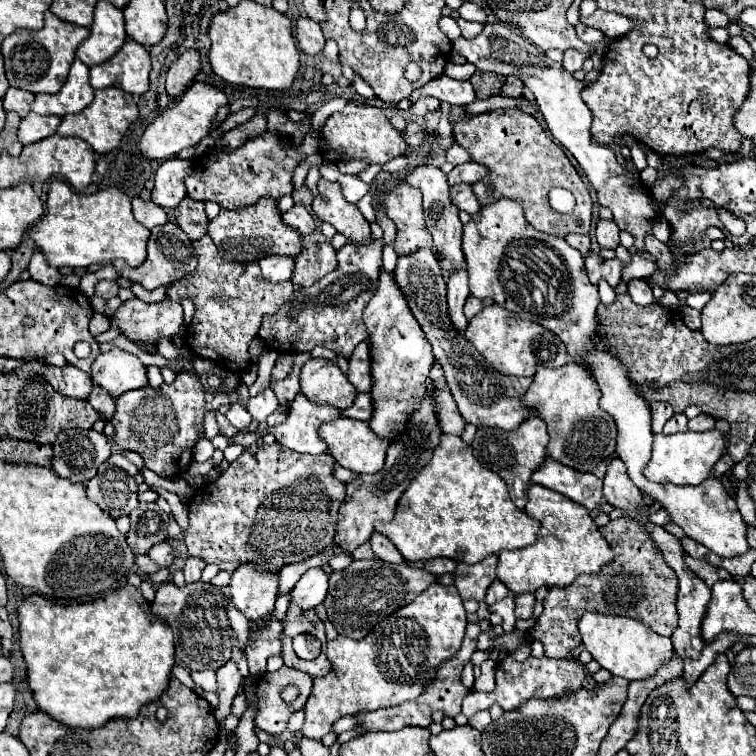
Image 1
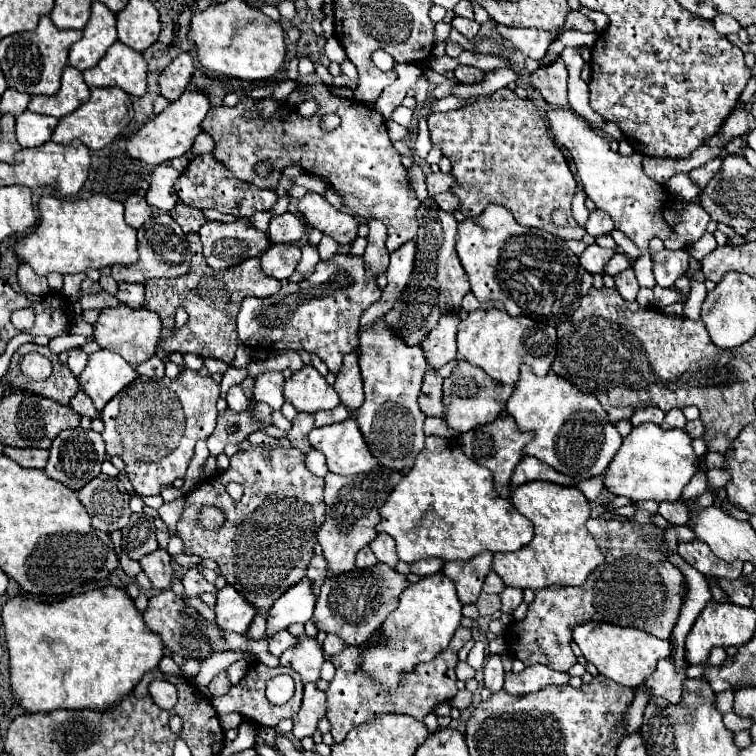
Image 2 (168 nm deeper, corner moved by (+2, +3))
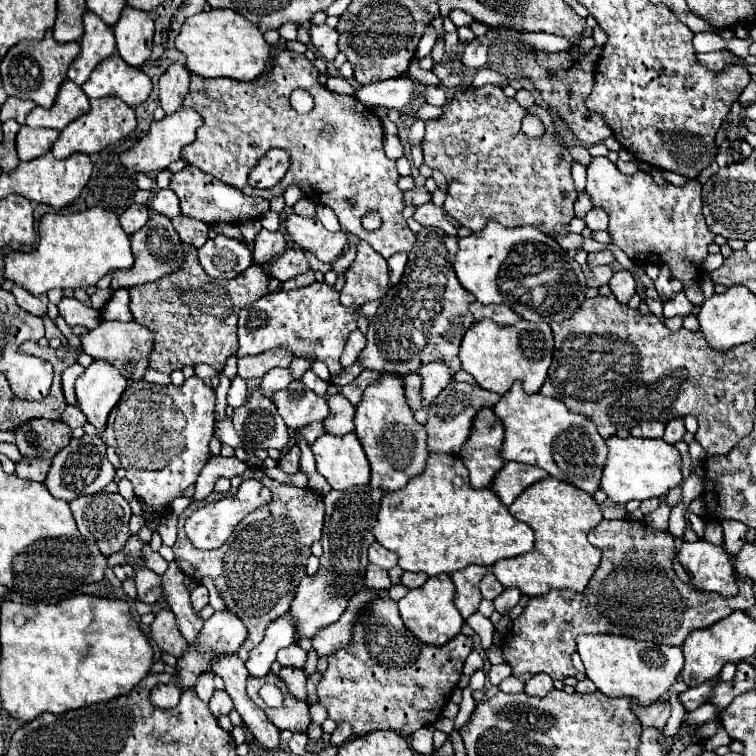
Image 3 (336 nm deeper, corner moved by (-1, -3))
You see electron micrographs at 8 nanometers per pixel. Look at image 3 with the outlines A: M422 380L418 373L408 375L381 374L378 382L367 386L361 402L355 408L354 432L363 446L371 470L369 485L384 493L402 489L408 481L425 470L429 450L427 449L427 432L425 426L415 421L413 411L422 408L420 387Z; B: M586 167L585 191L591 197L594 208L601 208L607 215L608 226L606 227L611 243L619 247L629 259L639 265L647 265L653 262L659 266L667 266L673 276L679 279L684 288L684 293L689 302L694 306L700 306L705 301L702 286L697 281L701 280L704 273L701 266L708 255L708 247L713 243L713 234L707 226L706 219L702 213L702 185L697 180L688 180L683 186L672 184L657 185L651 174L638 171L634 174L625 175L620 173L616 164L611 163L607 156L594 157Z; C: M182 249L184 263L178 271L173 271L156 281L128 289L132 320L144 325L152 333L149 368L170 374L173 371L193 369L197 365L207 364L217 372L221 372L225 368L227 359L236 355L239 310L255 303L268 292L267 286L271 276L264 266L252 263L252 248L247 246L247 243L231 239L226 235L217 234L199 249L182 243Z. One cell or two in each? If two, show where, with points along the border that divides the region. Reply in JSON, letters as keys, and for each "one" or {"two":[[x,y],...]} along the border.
{"A":{"two":[[402,376],[403,394],[407,405],[413,410]]},"B":"one","C":{"two":[[198,249],[196,251],[198,264],[211,277],[233,278],[252,263]]}}

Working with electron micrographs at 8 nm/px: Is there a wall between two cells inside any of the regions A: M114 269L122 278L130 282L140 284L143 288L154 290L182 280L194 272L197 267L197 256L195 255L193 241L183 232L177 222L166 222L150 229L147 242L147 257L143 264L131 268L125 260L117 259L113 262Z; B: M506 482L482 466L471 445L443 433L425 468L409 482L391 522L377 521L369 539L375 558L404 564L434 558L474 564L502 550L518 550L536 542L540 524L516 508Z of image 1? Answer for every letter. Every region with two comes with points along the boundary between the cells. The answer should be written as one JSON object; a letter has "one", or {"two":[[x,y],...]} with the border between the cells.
{"A":"one","B":{"two":[[375,531],[383,534],[393,544],[405,562]]}}

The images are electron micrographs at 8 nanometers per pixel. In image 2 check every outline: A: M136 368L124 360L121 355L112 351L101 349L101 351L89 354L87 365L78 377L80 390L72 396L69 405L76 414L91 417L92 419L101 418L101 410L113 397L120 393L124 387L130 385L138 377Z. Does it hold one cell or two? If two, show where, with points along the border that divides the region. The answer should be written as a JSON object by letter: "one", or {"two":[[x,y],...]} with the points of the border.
{"A":{"two":[[80,390],[91,400],[100,410]]}}

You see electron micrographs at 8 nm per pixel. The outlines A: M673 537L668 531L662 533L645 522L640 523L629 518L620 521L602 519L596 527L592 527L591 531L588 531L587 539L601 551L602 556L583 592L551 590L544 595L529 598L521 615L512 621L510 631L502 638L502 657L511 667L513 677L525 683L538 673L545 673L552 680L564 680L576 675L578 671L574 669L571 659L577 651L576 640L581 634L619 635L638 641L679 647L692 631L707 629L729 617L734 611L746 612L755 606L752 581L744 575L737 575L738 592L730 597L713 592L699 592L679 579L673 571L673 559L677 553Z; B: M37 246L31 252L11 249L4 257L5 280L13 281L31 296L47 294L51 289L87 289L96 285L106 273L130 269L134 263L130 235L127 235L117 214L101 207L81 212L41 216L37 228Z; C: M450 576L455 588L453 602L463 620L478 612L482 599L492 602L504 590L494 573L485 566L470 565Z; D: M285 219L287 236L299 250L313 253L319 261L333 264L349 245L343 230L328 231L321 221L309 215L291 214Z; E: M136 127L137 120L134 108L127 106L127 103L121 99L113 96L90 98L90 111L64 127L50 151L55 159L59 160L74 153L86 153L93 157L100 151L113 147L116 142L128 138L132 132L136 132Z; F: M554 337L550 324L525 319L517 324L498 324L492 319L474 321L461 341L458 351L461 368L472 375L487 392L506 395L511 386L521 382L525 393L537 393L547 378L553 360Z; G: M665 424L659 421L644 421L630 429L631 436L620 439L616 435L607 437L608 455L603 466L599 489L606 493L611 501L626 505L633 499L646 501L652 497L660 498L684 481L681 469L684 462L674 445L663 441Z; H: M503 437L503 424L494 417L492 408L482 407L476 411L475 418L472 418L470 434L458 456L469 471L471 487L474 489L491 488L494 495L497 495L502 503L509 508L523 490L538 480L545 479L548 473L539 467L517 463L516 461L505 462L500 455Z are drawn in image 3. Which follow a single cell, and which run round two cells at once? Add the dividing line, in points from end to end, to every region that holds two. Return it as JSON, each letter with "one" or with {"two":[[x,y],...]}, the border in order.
{"A":"one","B":"one","C":{"two":[[489,569],[479,582],[482,598]]},"D":"one","E":"one","F":"one","G":{"two":[[631,436],[646,438],[661,438]]},"H":{"two":[[505,462],[494,475],[490,487]]}}

